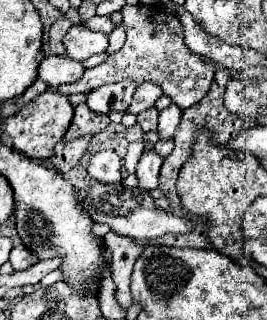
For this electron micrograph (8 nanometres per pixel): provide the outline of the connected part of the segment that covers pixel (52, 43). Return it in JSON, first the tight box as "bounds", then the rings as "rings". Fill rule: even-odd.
{"bounds":[49,16,71,54],"rings":[[[61,16],[53,26],[51,26],[51,32],[49,32],[49,48],[53,54],[65,54],[65,48],[63,48],[63,42],[61,38],[67,34],[67,30],[71,28],[71,20],[67,20],[67,16]]]}

